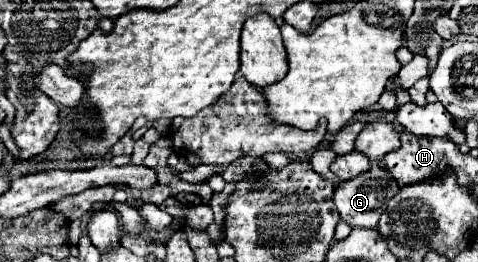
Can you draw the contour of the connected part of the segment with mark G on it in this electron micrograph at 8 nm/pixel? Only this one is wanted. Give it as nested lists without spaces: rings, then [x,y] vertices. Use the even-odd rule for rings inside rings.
[[[377,161],[371,163],[371,169],[367,173],[363,173],[363,177],[355,177],[353,181],[343,181],[335,187],[335,207],[341,215],[341,219],[349,225],[349,227],[365,227],[365,229],[373,229],[377,227],[379,215],[385,209],[387,199],[391,199],[395,193],[399,191],[399,185],[393,181],[391,175],[387,175],[385,169],[381,169],[381,165]]]

